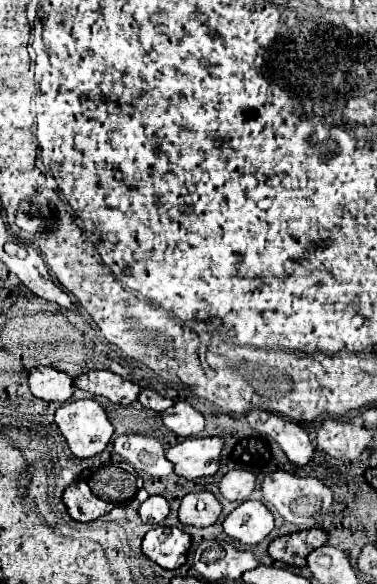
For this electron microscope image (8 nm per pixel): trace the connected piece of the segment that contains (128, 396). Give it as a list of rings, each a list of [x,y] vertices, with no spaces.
[[[88,371],[74,379],[74,385],[78,389],[90,391],[92,395],[102,395],[110,399],[112,403],[128,405],[138,397],[140,387],[122,379],[120,375],[114,375],[110,371]]]

